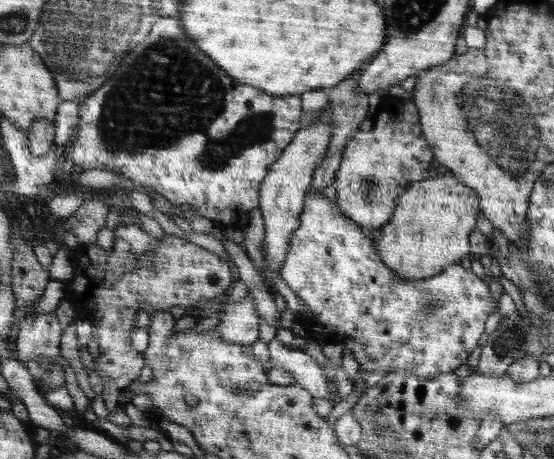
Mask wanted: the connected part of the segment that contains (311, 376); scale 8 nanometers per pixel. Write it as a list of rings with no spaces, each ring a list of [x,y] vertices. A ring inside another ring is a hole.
[[[273,338],[268,345],[269,363],[274,367],[284,367],[294,377],[294,383],[302,385],[317,398],[325,398],[330,394],[329,382],[322,368],[311,356],[301,349],[285,346],[279,339]]]

